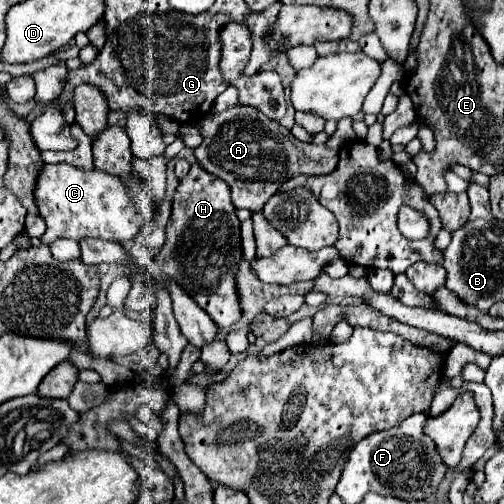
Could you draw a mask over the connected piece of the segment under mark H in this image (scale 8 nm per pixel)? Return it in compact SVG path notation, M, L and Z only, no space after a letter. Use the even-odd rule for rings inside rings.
M197 162L189 174L179 180L173 194L171 218L165 228L165 244L155 256L153 264L145 270L137 270L131 278L131 290L125 298L125 308L135 312L151 312L157 306L157 290L167 290L167 280L179 284L221 328L227 330L241 320L243 310L237 290L237 270L243 262L241 246L241 222L231 202L231 190L227 182L205 172ZM145 276L155 278L153 284L145 282Z

